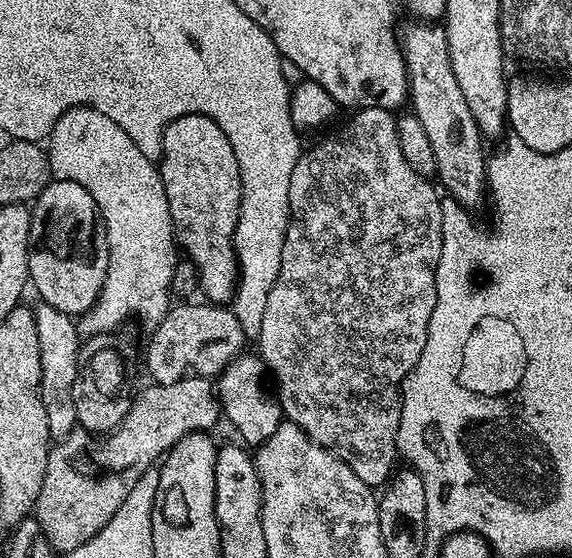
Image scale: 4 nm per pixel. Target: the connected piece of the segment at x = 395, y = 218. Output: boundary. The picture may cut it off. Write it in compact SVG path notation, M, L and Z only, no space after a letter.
M364 108L363 110L353 111L349 116L351 118L347 120L346 126L340 127L335 134L328 135L323 142L316 143L311 150L310 147L303 149L301 156L296 160L296 168L292 168L292 176L288 184L290 223L286 229L284 252L280 256L280 272L276 276L276 284L272 288L272 292L268 292L268 305L264 308L264 321L260 324L260 332L256 339L256 345L258 345L256 350L263 364L266 365L269 377L273 381L274 378L278 381L276 397L278 403L282 405L283 415L289 421L296 423L316 444L320 444L325 450L330 450L340 460L344 460L344 464L348 464L348 468L352 468L352 472L356 472L356 476L360 476L360 480L364 480L364 484L368 484L371 488L382 488L389 482L391 474L396 469L394 458L396 462L396 459L399 457L398 429L400 428L400 412L402 411L402 381L410 375L410 369L416 364L416 360L420 360L420 352L424 352L424 344L428 336L428 324L432 320L432 308L436 308L436 271L438 271L438 261L440 260L440 252L442 251L442 198L440 194L434 191L435 183L421 178L416 172L412 172L412 164L408 164L408 160L404 160L404 152L400 152L398 123L395 115L391 111L385 110L384 108Z

